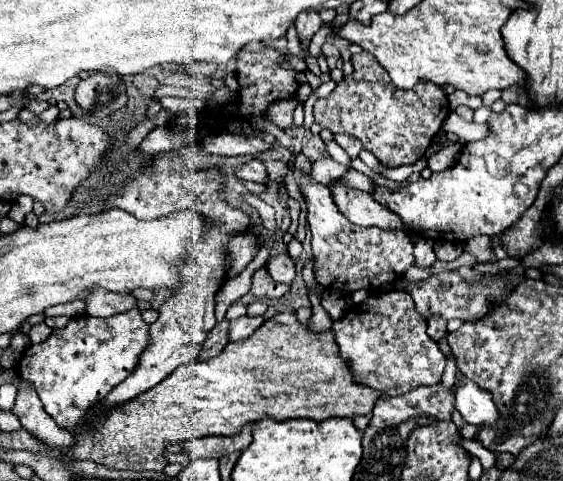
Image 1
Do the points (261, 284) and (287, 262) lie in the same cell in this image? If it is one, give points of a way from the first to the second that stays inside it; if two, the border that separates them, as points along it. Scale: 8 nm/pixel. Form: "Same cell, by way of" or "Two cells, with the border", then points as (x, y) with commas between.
Two cells, with the border (265, 267), (268, 270), (270, 277), (274, 281), (289, 286)

